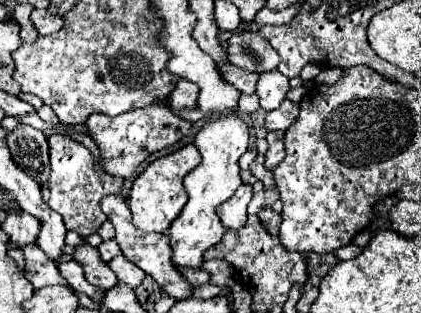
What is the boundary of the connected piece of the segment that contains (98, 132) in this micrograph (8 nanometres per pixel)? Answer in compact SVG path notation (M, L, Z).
M153 103L153 105L143 107L143 109L123 113L119 117L93 113L85 121L85 125L87 125L91 137L95 139L95 143L101 149L105 171L109 175L117 175L117 177L131 177L135 173L135 169L151 153L161 151L163 147L169 147L169 145L177 143L191 127L189 121L183 121L181 117L173 115L171 109L167 109L167 105L161 105L161 103Z

